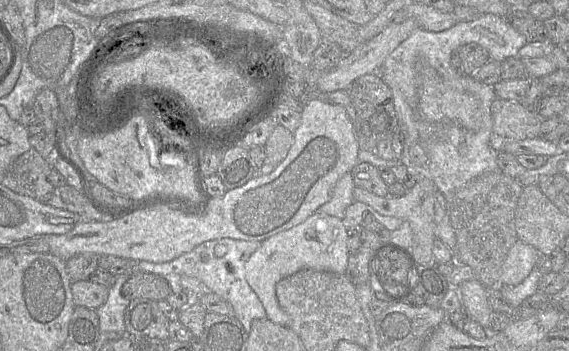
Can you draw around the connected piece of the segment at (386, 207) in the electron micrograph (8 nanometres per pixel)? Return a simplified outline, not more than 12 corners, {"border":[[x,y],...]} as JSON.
{"border":[[422,176],[401,197],[357,186],[355,201],[408,222],[420,265],[436,263],[433,181]]}

